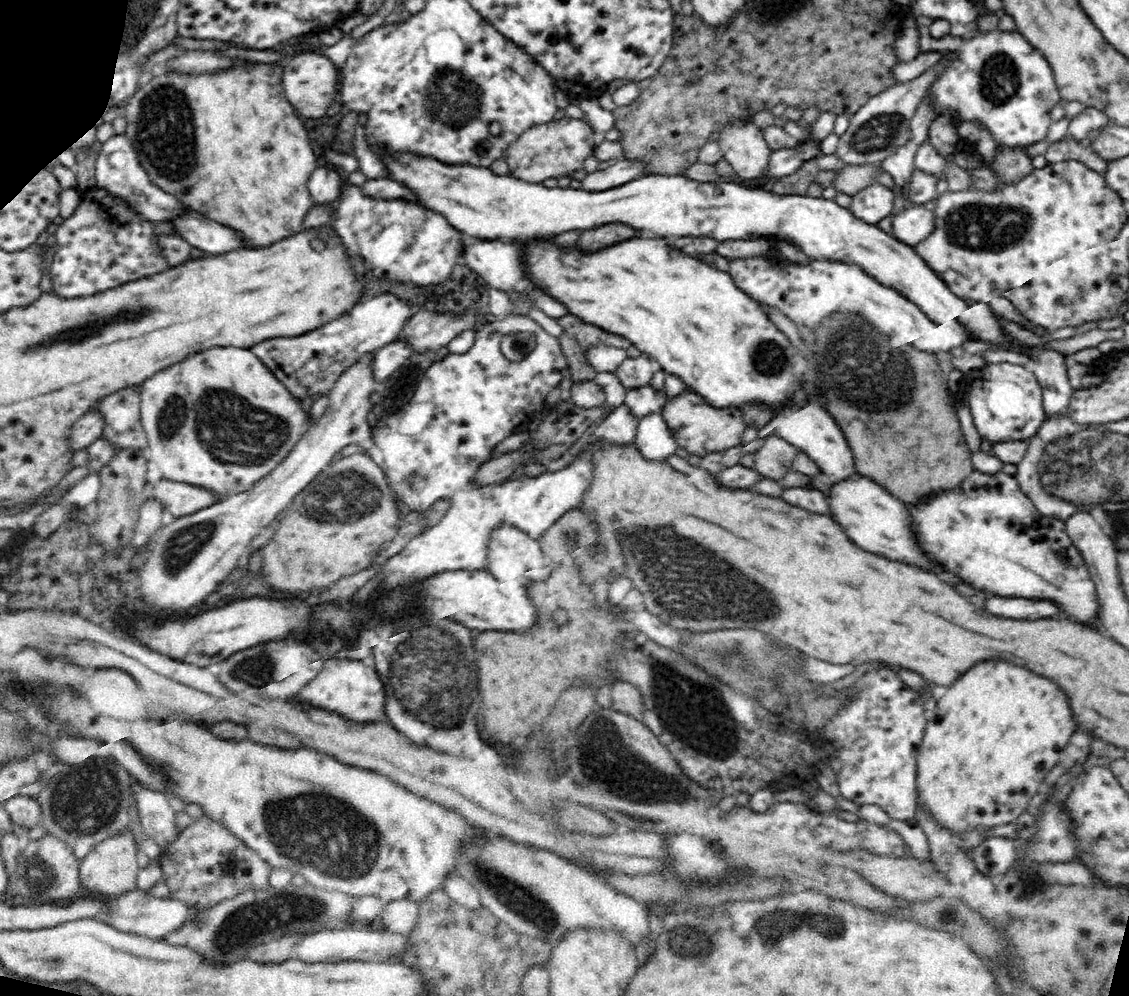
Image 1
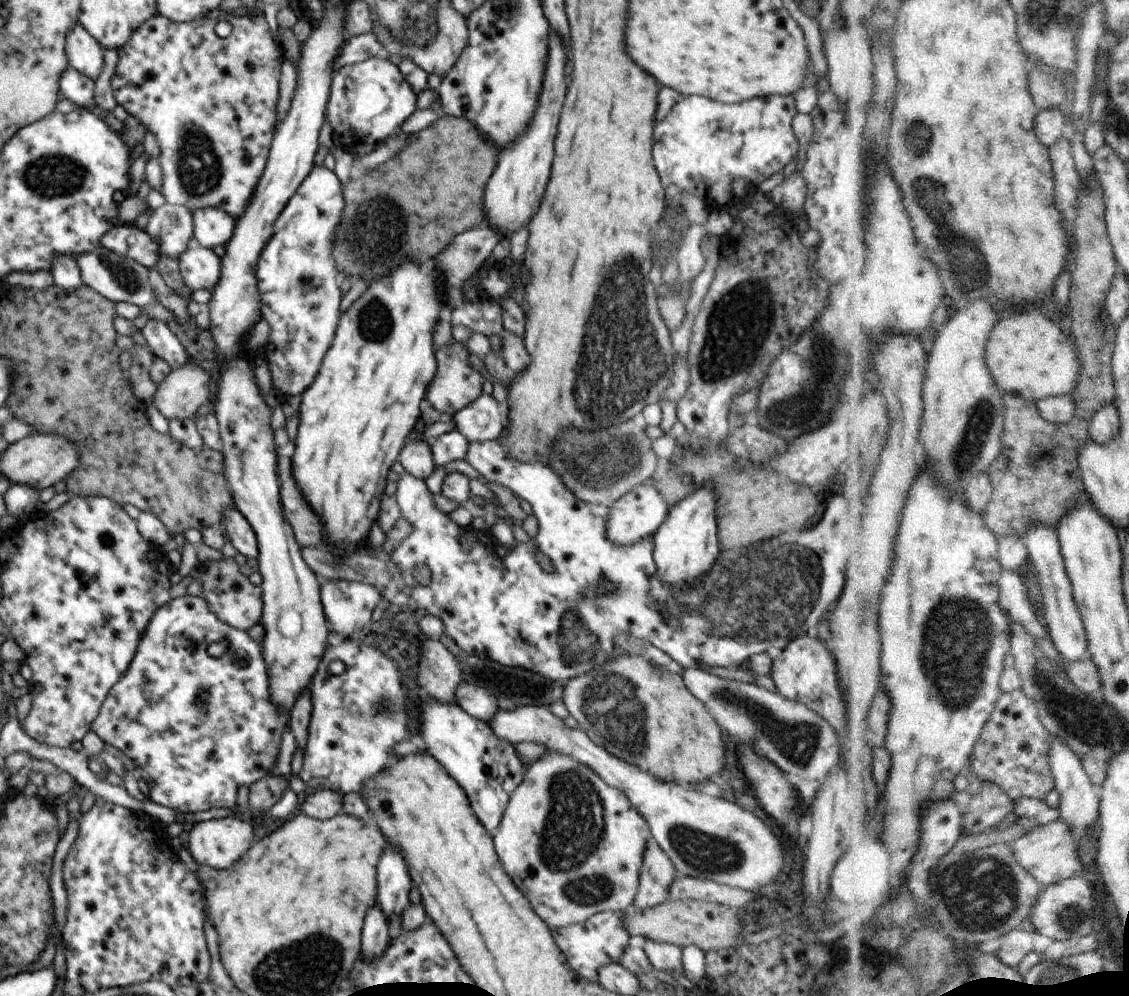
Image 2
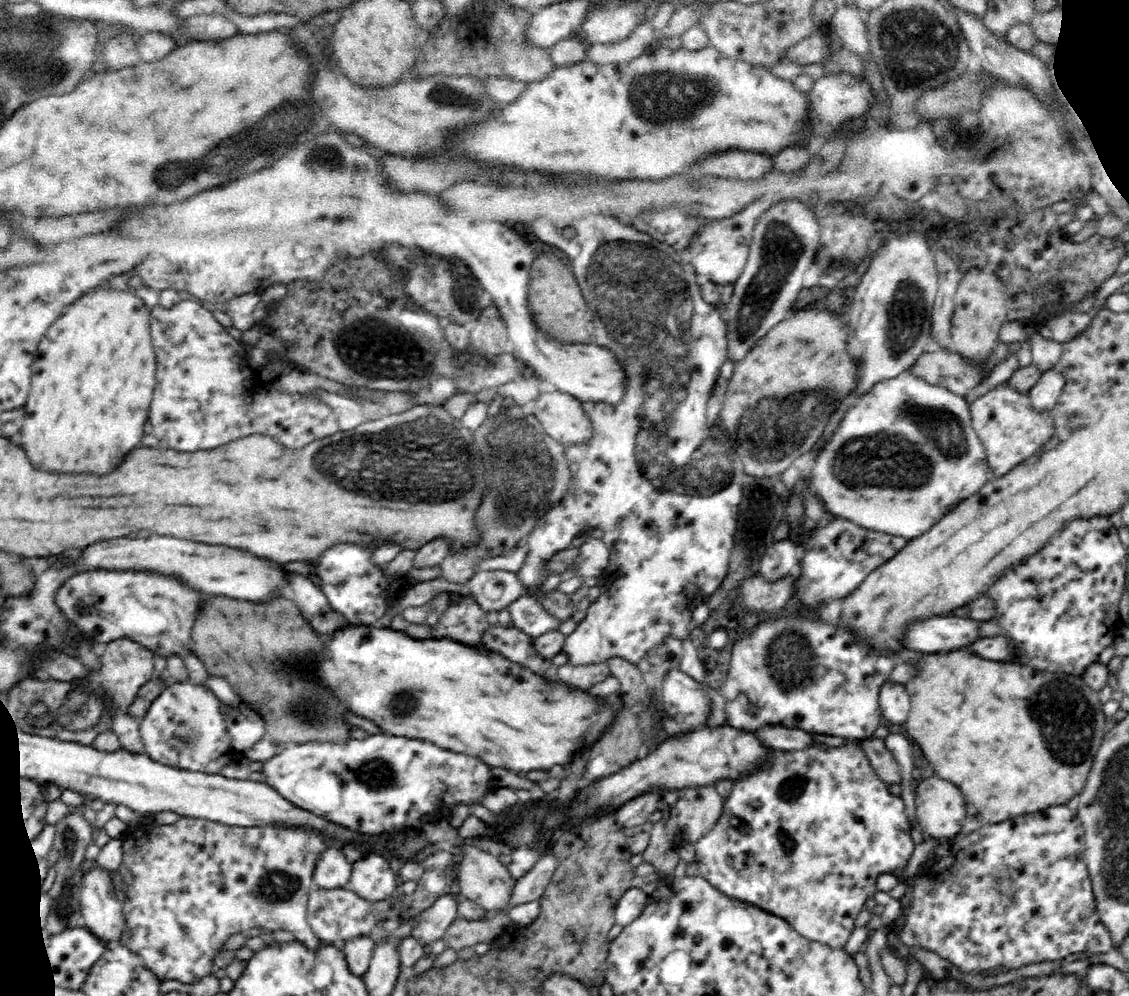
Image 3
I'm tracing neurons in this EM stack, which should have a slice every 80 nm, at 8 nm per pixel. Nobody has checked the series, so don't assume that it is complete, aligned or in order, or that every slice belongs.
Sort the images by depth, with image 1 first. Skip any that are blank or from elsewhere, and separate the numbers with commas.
1, 2, 3

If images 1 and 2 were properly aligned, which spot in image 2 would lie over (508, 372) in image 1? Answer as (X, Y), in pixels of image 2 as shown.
(450, 577)

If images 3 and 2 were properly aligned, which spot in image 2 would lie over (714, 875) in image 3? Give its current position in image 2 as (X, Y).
(175, 612)

